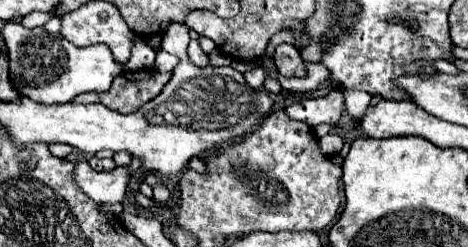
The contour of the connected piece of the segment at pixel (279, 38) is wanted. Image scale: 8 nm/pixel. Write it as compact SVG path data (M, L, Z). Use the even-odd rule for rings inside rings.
M282 31L282 33L274 35L274 37L272 37L272 43L268 45L268 51L266 51L266 55L272 55L272 53L274 53L274 49L276 49L280 43L294 43L294 37L292 37L292 33L290 33L290 31Z

